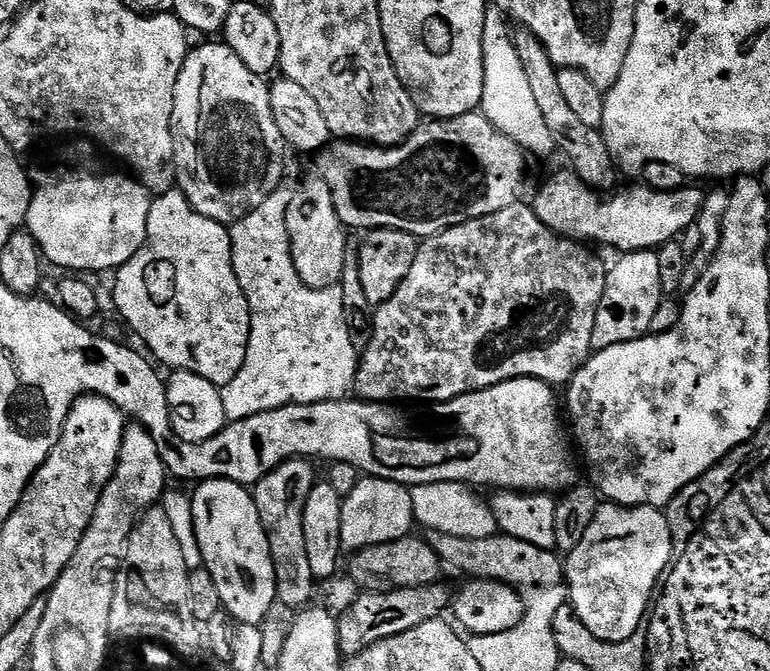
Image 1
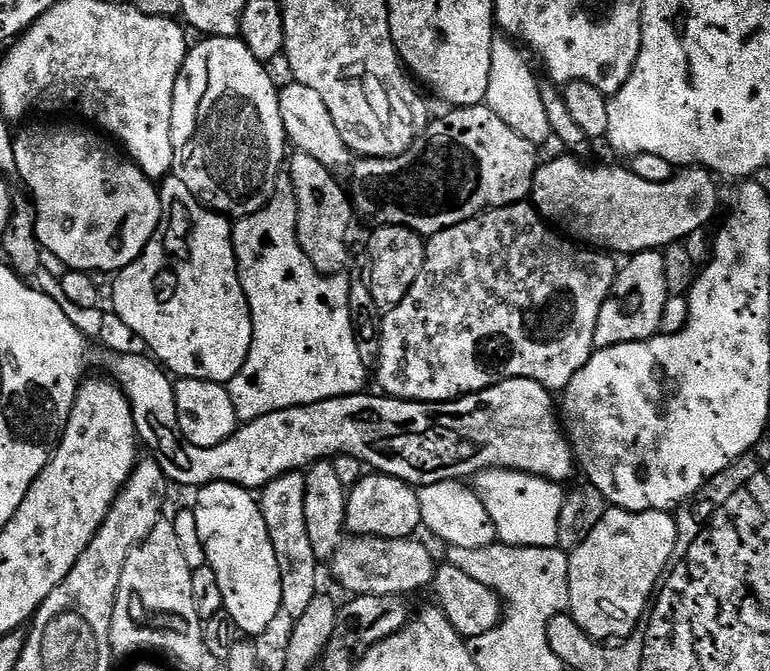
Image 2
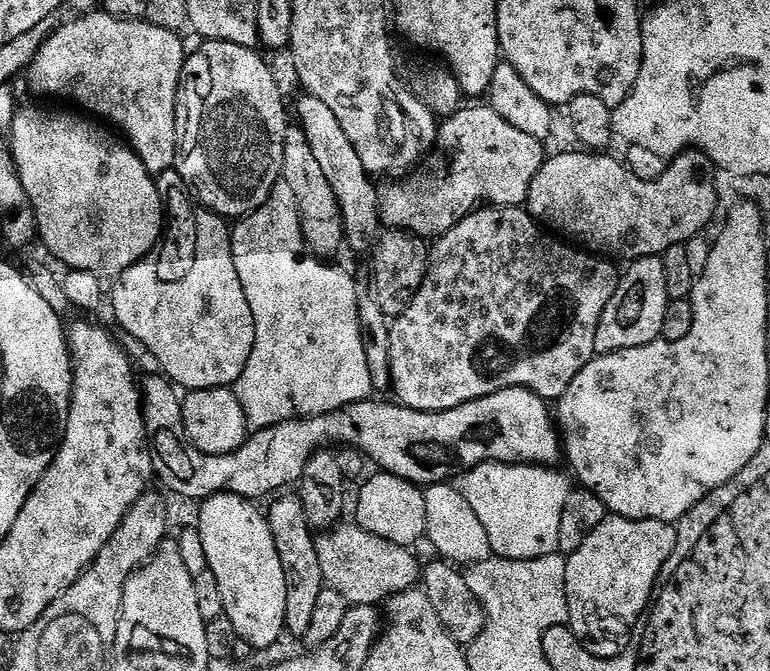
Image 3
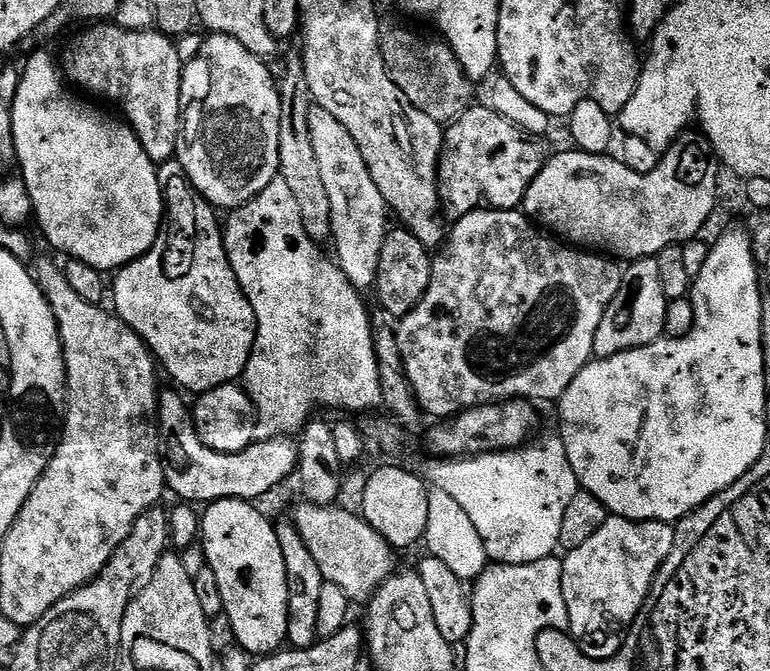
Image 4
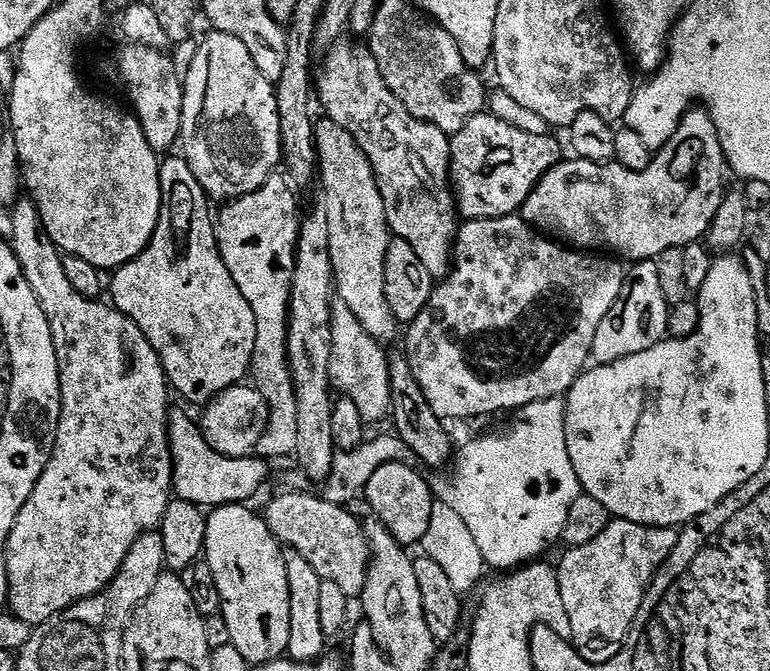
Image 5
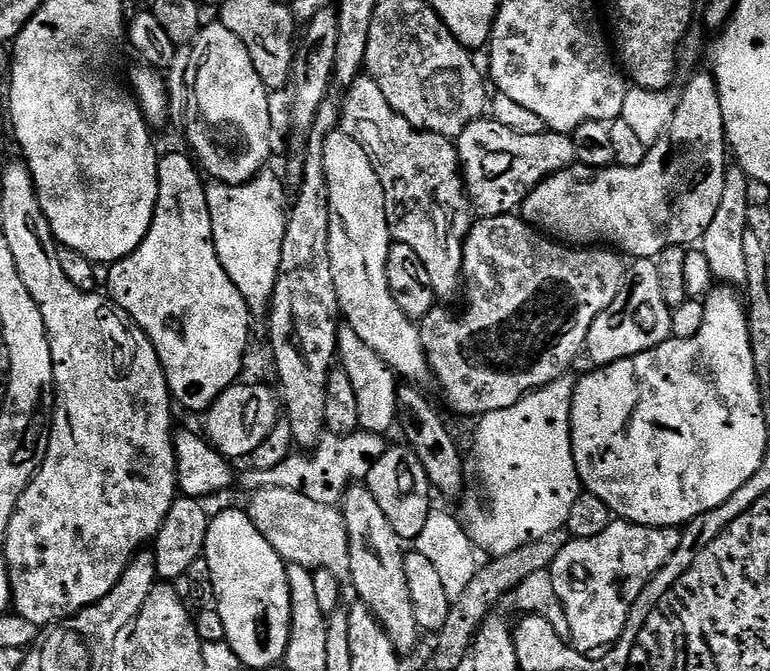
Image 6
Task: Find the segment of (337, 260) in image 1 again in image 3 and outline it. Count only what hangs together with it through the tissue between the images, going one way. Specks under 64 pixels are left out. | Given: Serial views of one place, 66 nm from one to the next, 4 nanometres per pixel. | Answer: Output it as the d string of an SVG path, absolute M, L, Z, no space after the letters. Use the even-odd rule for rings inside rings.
M289 126L284 135L282 179L286 186L290 186L296 199L300 229L304 241L308 243L309 253L317 258L332 258L332 255L346 244L344 220L340 217L338 198L334 198L334 186L326 182L326 174L322 174L322 166L318 166L318 158L314 158L306 142L306 134L298 126Z

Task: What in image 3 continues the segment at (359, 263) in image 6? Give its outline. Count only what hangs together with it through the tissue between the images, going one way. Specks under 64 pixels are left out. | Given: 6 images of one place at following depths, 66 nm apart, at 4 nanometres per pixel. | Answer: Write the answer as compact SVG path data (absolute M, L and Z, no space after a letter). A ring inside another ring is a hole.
M304 94L301 97L296 104L296 116L300 119L297 120L298 127L306 134L306 142L314 158L318 158L318 166L322 166L322 174L326 174L326 182L334 186L334 198L338 198L340 217L344 220L347 247L360 252L373 243L377 235L376 228L381 227L376 203L377 189L374 184L372 186L373 177L362 166L362 158L358 158L358 150L350 146L350 138L346 138L346 130L342 130L342 122L334 118L334 110L330 110L326 102L313 96Z

